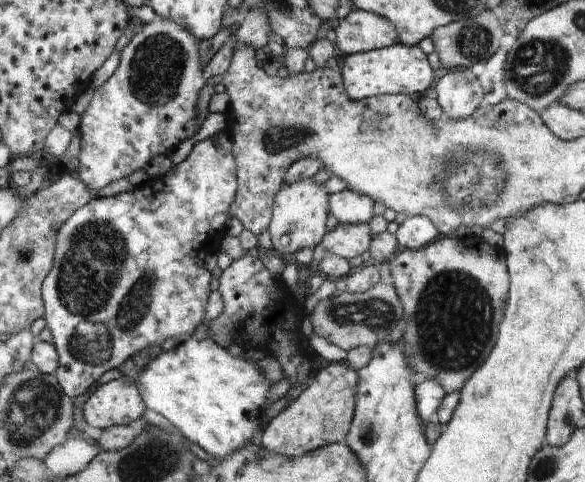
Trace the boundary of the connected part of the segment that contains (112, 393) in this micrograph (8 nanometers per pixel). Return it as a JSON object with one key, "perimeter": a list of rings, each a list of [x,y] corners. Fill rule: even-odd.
{"perimeter":[[[124,376],[101,384],[83,408],[87,424],[102,431],[109,426],[127,426],[143,412],[145,403],[137,383]]]}

